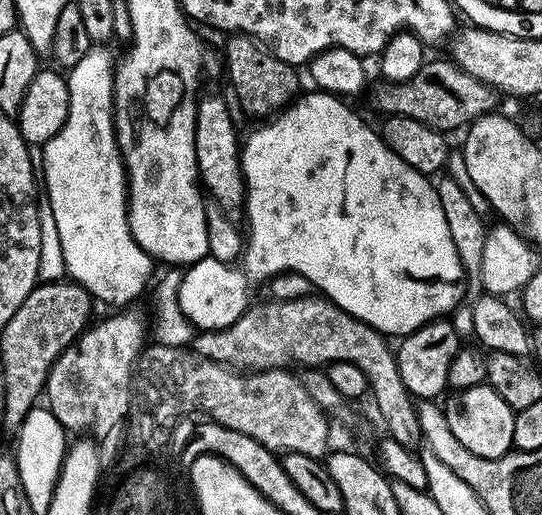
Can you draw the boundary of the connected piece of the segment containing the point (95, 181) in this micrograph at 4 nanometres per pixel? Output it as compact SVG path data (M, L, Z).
M107 42L94 43L80 62L68 71L66 82L70 92L70 113L65 126L43 146L45 164L42 164L41 170L45 172L45 186L49 194L47 200L61 237L68 277L74 283L82 284L96 301L101 300L112 308L125 308L142 294L153 261L132 238L128 225L126 169L115 140L115 57L111 46Z

